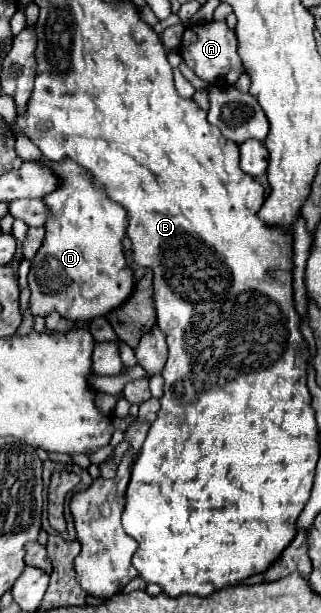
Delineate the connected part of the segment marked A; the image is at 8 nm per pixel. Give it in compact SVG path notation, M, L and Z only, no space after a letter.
M226 22L190 24L182 36L180 54L182 54L184 62L196 72L196 76L210 84L218 84L218 80L228 84L232 74L234 74L234 84L236 84L240 74L244 74L244 70L246 70L240 56L236 56L236 34L234 34L234 30L230 30L226 26Z

